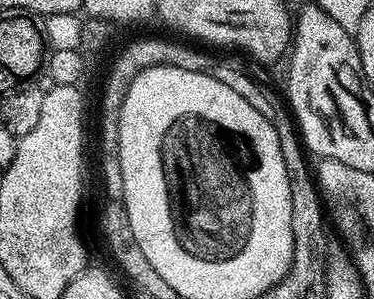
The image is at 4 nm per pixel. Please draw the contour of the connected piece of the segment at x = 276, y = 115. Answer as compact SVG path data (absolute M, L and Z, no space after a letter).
M139 39L136 41L136 43L125 44L124 47L120 49L119 56L117 56L116 59L112 61L111 72L109 72L107 75L107 84L105 84L103 87L103 131L104 131L104 133L107 135L111 135L111 137L118 136L118 133L119 133L119 107L123 103L123 98L125 97L125 93L129 93L129 85L131 84L131 82L146 67L153 67L156 65L161 66L161 67L176 67L177 69L189 69L190 71L204 71L204 73L206 75L212 75L213 77L217 77L217 81L225 81L225 85L229 85L229 89L235 90L236 93L241 93L241 97L245 97L245 101L249 101L249 105L253 105L253 109L257 109L263 115L266 115L267 118L271 120L272 125L274 125L275 128L277 129L277 137L281 141L281 157L285 157L285 169L289 173L289 193L291 194L291 208L293 209L293 231L297 231L300 233L300 235L303 235L303 238L301 238L302 240L319 240L319 235L321 233L328 233L328 231L329 231L329 225L327 225L327 219L325 216L323 216L323 209L325 210L325 203L324 203L323 199L321 198L321 192L320 192L319 187L317 186L317 179L316 179L316 176L313 174L312 168L311 167L310 167L310 169L307 168L308 156L305 154L305 148L301 142L301 136L297 130L296 124L293 122L292 116L290 114L288 114L288 112L286 110L284 110L284 108L283 108L283 111L284 111L283 112L282 109L279 108L278 105L275 104L274 101L271 100L270 97L267 96L266 93L263 92L261 88L259 88L260 84L258 82L256 82L256 80L254 78L253 78L253 80L251 80L250 83L247 83L247 80L251 78L250 74L245 79L239 79L239 75L235 75L235 72L239 68L238 66L232 65L231 63L229 63L229 64L218 63L218 61L215 60L213 56L206 55L206 53L203 51L198 51L198 49L199 50L203 50L203 49L200 49L198 46L195 46L195 47L186 47L186 45L183 43L174 43L174 41L171 39Z

